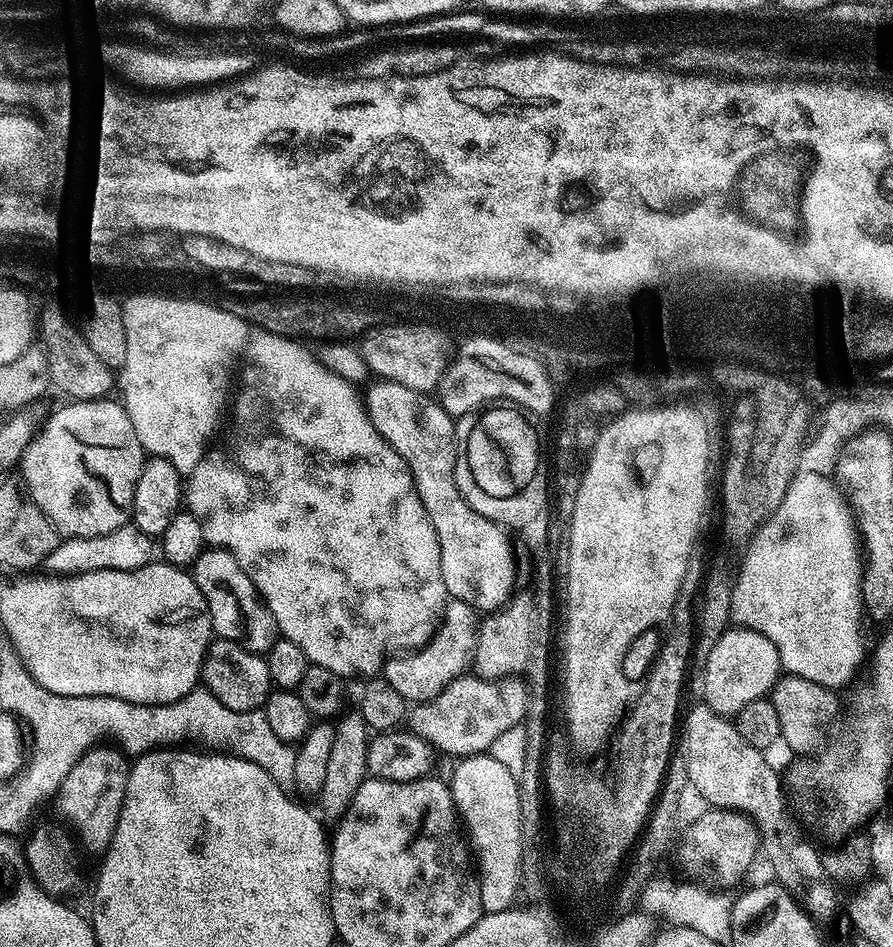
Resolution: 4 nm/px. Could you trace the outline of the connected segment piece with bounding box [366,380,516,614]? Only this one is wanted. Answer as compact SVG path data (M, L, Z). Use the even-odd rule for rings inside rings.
M389 380L376 382L366 392L368 416L374 426L397 454L408 463L412 472L412 481L418 498L438 534L440 561L442 562L442 582L453 600L466 602L481 613L487 614L503 608L514 595L512 587L516 584L516 556L512 553L512 544L508 541L509 533L488 517L478 514L462 498L456 485L456 420L441 406L439 399L427 392L410 390L410 386L395 384Z

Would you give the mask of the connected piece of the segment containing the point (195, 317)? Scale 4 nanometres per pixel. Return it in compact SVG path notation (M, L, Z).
M138 298L132 299L131 304L125 304L123 310L126 362L122 369L122 403L134 426L134 434L138 434L138 442L142 442L149 457L170 462L170 466L181 474L192 472L210 447L208 439L215 434L220 415L223 412L225 415L237 371L236 359L245 355L250 339L250 324L228 312L227 307L215 308L212 302L204 305L175 304L174 298Z

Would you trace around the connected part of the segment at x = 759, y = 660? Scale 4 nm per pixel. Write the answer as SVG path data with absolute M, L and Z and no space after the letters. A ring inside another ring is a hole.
M739 626L729 627L728 631L718 638L718 642L714 642L714 650L710 650L710 658L706 658L702 672L702 702L725 718L734 718L750 702L767 697L782 675L778 650L774 650L774 642L770 642L770 638L762 638L762 634L754 630Z

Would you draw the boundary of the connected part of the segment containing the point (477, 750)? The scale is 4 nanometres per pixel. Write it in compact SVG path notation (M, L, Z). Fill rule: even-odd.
M465 674L450 682L433 700L411 705L406 724L437 753L444 755L445 752L455 758L478 756L487 753L494 738L510 730L510 726L524 723L527 700L528 690L523 679L481 680L475 674Z

